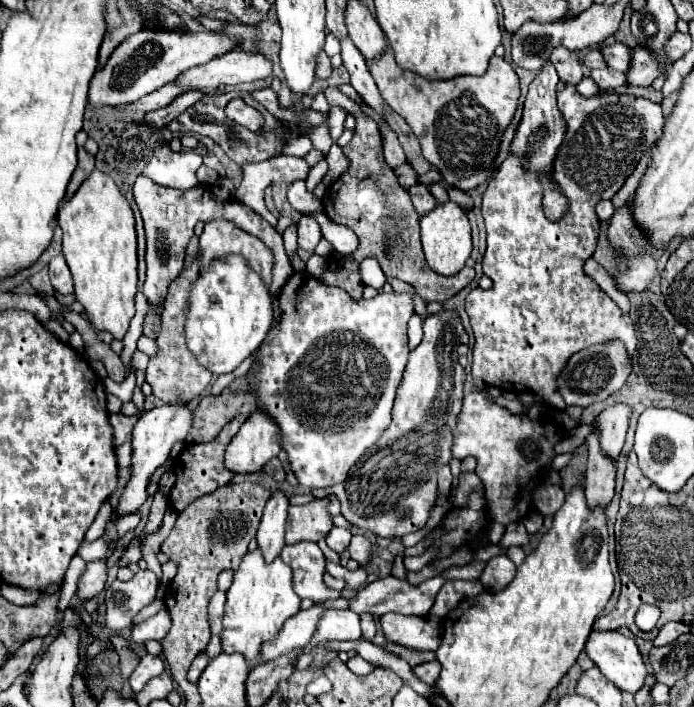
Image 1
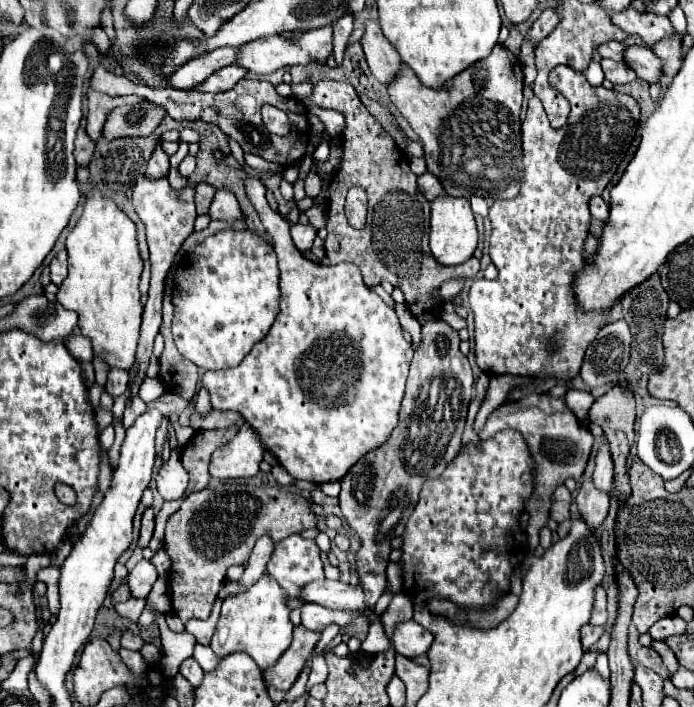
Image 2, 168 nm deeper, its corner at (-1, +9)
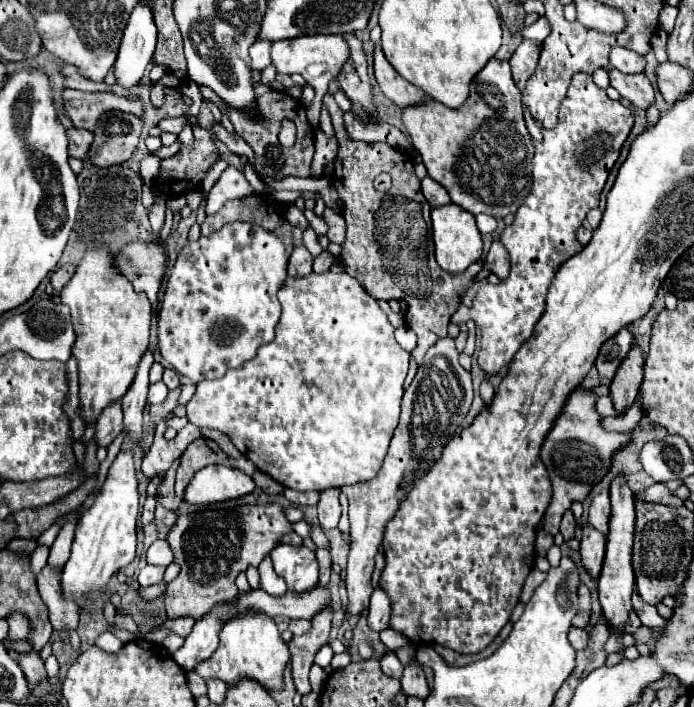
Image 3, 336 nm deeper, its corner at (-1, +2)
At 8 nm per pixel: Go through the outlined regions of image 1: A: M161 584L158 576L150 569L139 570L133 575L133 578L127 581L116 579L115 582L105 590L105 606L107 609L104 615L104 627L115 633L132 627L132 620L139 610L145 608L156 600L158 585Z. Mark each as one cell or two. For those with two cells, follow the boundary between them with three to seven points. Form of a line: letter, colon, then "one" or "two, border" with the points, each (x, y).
A: one

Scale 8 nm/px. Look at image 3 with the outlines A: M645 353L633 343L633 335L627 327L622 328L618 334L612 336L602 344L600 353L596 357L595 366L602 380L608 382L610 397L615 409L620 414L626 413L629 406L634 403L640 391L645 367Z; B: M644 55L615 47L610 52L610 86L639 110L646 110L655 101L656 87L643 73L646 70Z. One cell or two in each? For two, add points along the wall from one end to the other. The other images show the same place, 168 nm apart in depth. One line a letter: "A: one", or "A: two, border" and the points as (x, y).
A: two, border (633, 343), (627, 354), (618, 363), (610, 382)
B: two, border (610, 68), (618, 69), (626, 74), (642, 74)

